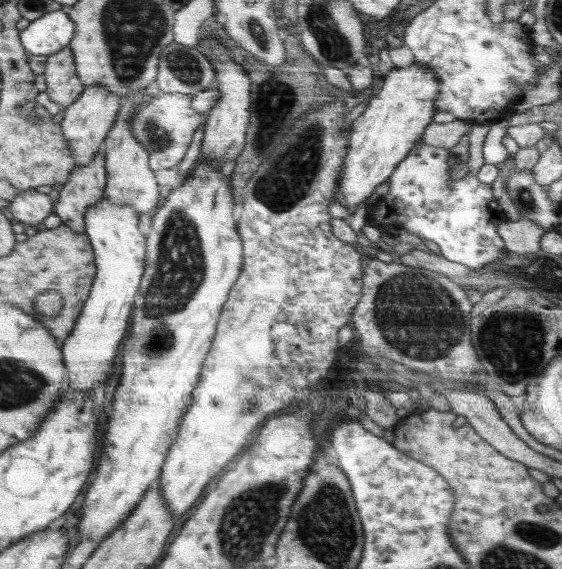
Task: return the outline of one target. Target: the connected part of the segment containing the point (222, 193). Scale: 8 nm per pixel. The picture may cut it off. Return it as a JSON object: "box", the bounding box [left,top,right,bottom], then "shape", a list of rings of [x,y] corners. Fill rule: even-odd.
{"box":[76,159,244,544],"shape":[[[200,159],[190,178],[172,189],[166,203],[152,213],[150,232],[146,237],[146,265],[133,303],[130,336],[123,344],[122,374],[112,401],[112,413],[106,423],[108,427],[104,433],[96,479],[86,491],[80,520],[76,524],[80,543],[96,541],[99,544],[130,517],[144,493],[160,477],[166,455],[192,403],[198,373],[216,331],[218,313],[222,311],[230,287],[238,279],[240,265],[244,262],[242,240],[232,215],[232,185],[229,177],[225,178],[220,170],[215,164]]]}

